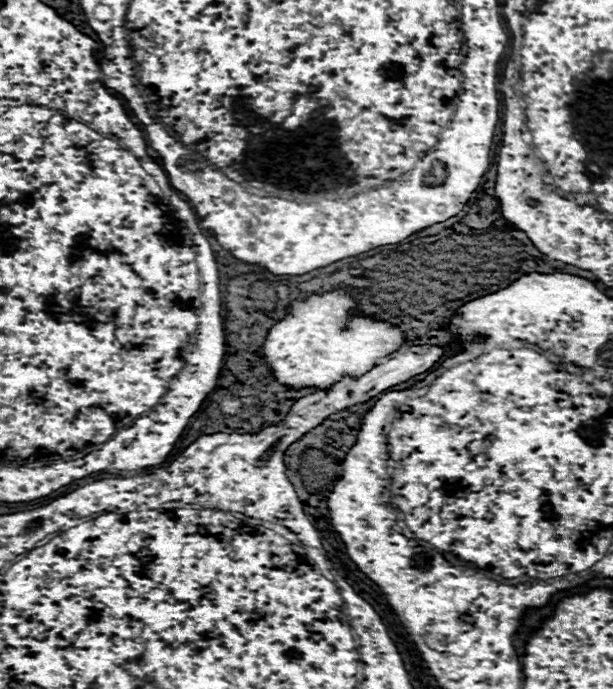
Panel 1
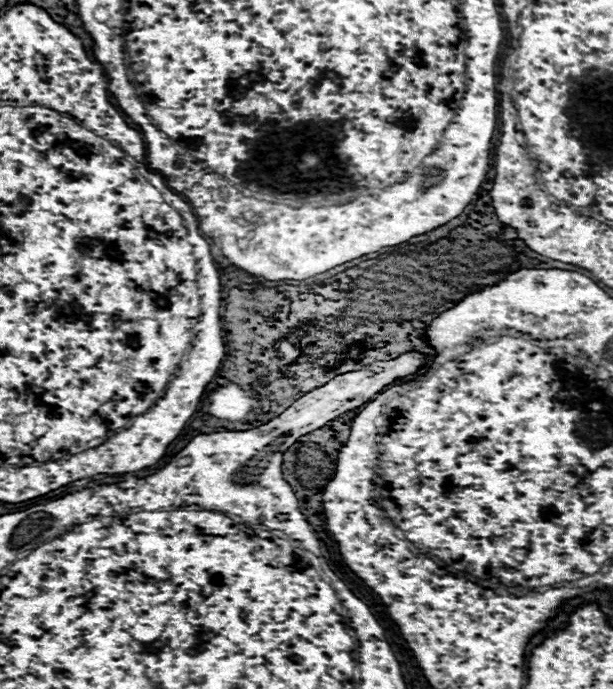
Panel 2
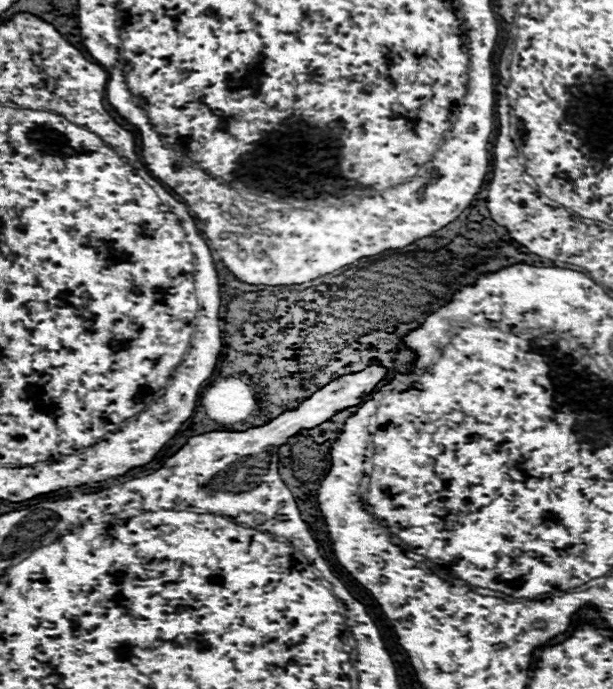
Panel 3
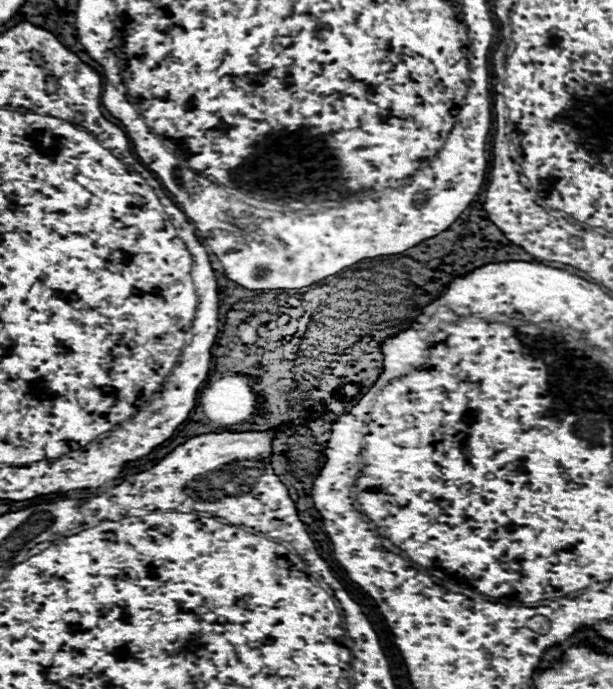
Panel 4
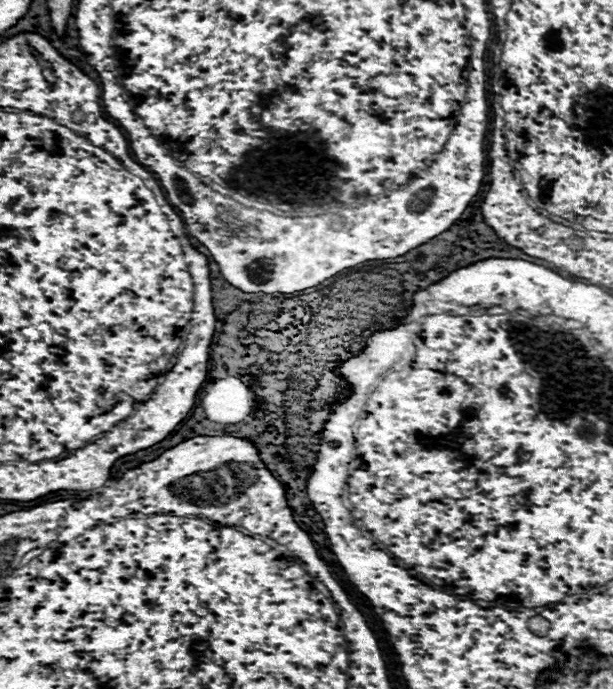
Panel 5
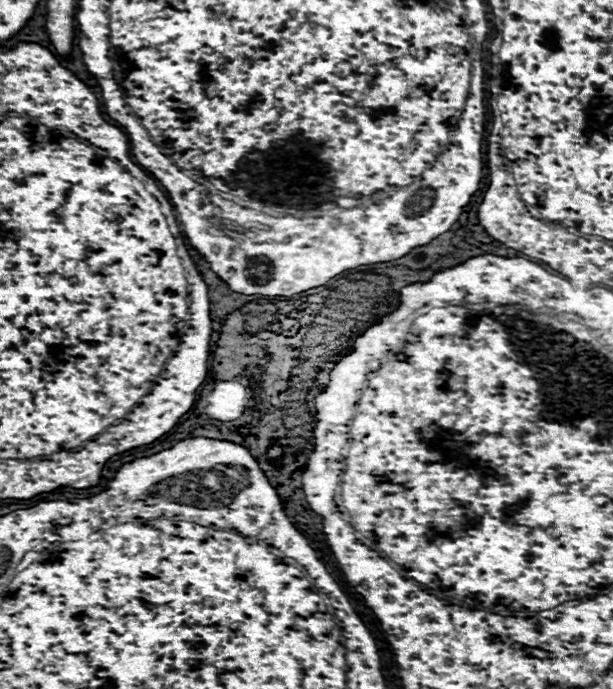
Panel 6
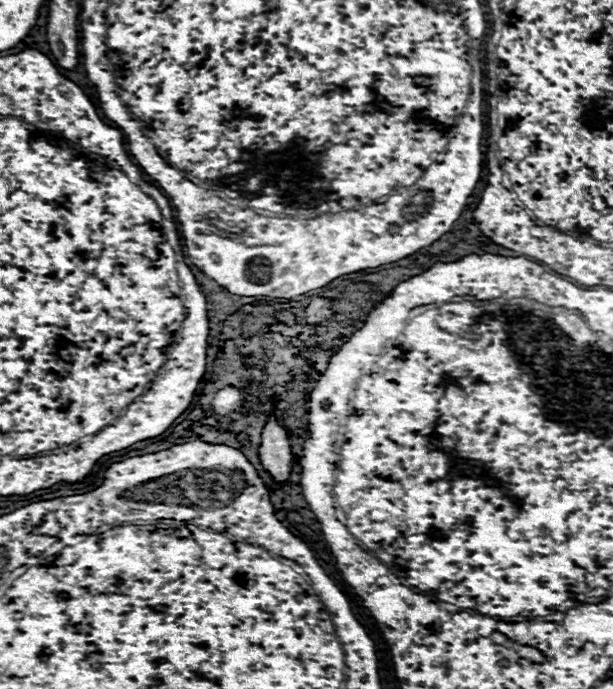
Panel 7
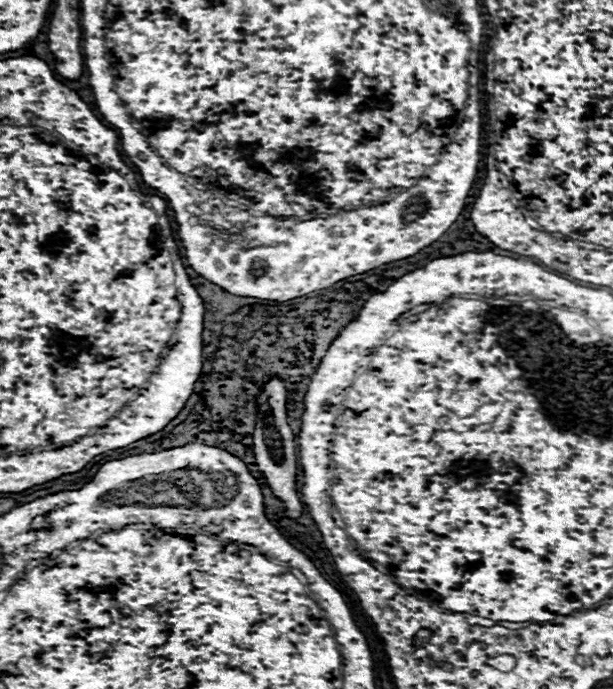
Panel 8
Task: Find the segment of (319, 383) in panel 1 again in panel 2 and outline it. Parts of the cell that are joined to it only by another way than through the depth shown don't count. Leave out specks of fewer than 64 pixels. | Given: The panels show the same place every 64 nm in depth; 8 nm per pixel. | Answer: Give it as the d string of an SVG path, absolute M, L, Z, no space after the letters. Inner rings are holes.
M282 340L280 346L278 346L278 350L280 350L280 362L282 362L282 364L288 364L288 362L292 362L296 356L300 356L300 350L294 346L294 342Z

